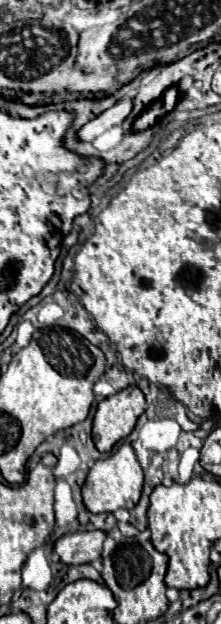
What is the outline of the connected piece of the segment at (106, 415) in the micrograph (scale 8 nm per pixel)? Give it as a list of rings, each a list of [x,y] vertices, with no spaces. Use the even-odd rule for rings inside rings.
[[[128,386],[114,396],[104,398],[98,404],[94,416],[92,438],[100,452],[110,452],[116,442],[126,438],[134,426],[138,416],[146,410],[146,400],[140,388]]]

